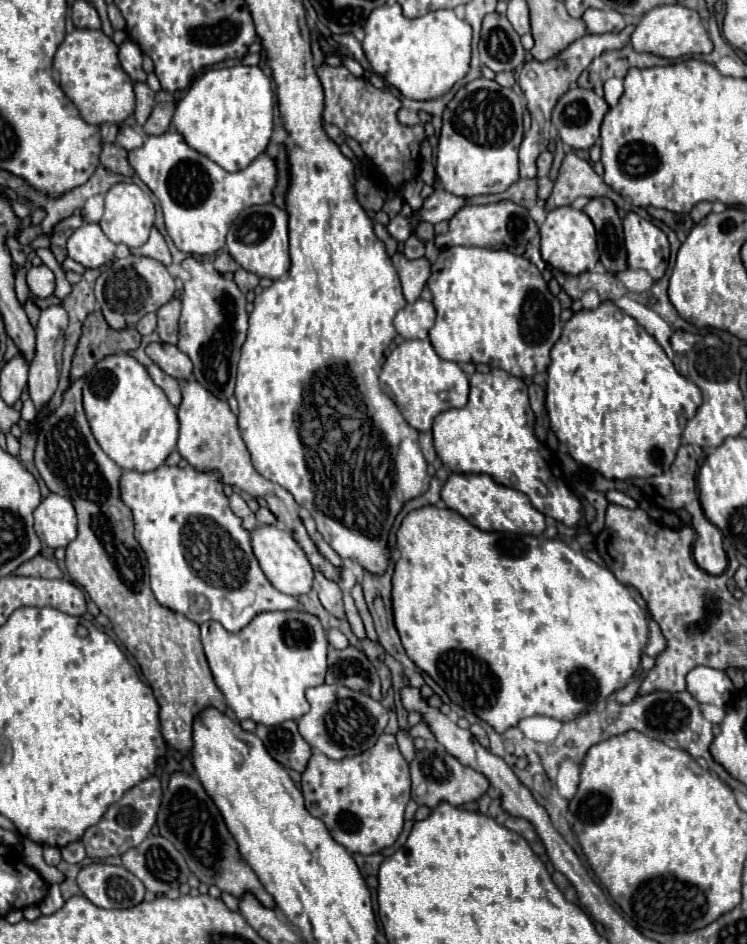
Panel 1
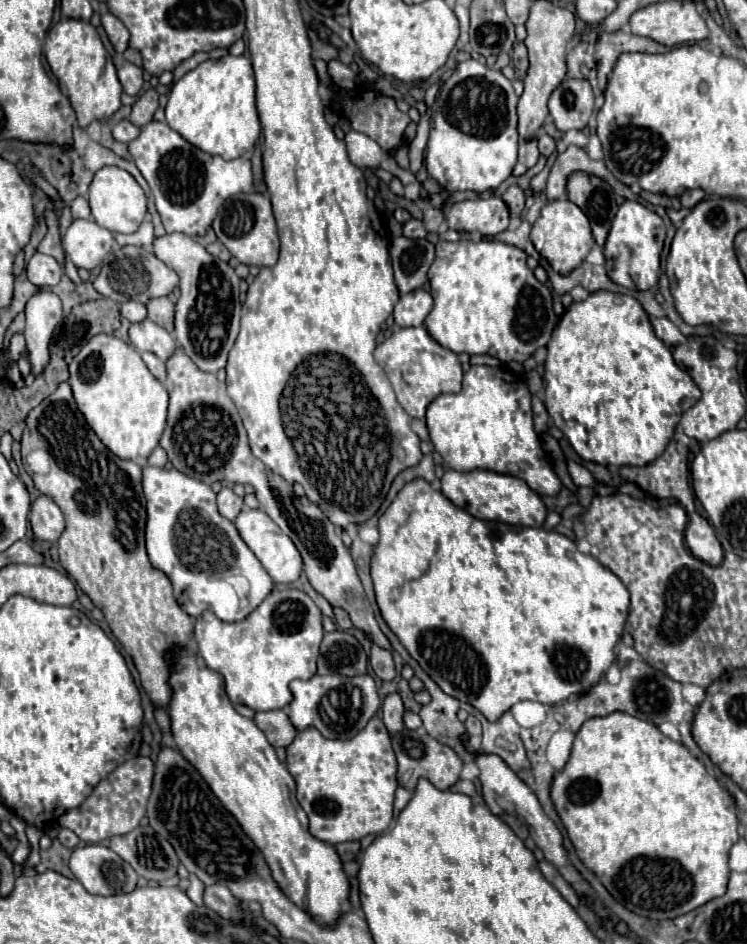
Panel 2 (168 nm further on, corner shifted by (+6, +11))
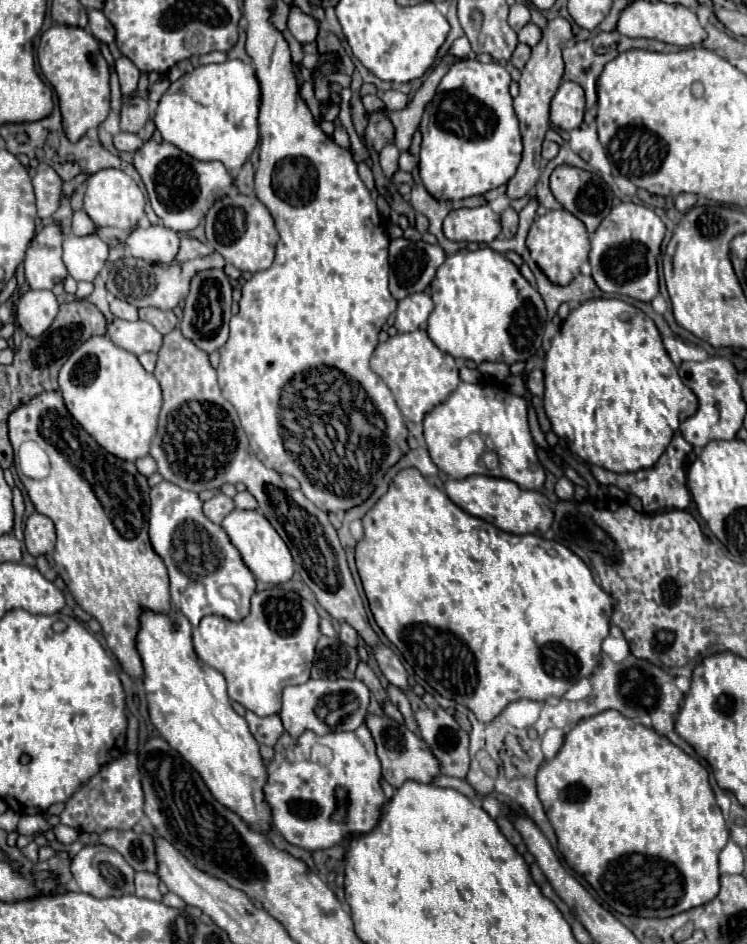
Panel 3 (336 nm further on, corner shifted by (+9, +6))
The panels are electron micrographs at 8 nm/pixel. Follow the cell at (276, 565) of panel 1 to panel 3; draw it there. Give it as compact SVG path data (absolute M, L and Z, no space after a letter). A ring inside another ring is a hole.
M234 510L224 518L222 528L230 536L232 544L242 552L242 558L244 558L246 566L254 572L256 580L266 582L266 584L284 584L292 578L292 574L294 574L292 554L290 554L288 546L284 544L284 540L278 536L278 532L272 528L272 524L260 512Z

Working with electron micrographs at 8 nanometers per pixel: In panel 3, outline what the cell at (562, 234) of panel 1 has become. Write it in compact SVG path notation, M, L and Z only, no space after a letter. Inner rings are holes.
M550 210L544 216L538 216L528 232L526 246L530 250L530 256L534 262L542 268L542 272L548 276L554 284L568 284L574 276L578 276L580 266L588 262L590 254L590 236L586 232L586 226L570 212L566 210Z

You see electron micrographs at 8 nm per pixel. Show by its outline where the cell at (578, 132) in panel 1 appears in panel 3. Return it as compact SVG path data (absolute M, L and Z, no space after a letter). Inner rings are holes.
M562 82L550 104L550 120L560 130L570 132L582 124L584 106L586 98L582 86L576 82Z

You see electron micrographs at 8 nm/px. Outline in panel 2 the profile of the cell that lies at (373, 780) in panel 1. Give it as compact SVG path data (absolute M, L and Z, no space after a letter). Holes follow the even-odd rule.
M379 717L369 719L367 727L353 739L325 739L315 727L299 731L287 751L287 771L295 779L295 797L309 817L309 833L329 845L357 841L365 835L383 833L393 819L393 795L397 789L397 761L391 749L389 731Z

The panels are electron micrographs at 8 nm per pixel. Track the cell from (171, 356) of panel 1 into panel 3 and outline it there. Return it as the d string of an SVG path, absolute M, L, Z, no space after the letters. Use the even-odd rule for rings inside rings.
M116 318L112 324L108 324L108 336L114 344L136 356L144 352L158 352L162 346L162 334L144 320L128 322Z

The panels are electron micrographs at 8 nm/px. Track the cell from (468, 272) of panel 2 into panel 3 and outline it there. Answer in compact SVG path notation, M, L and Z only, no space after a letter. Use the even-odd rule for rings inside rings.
M484 246L446 256L430 288L434 310L426 330L442 352L476 364L526 362L538 352L548 318L544 300L520 274L520 268L500 252Z

